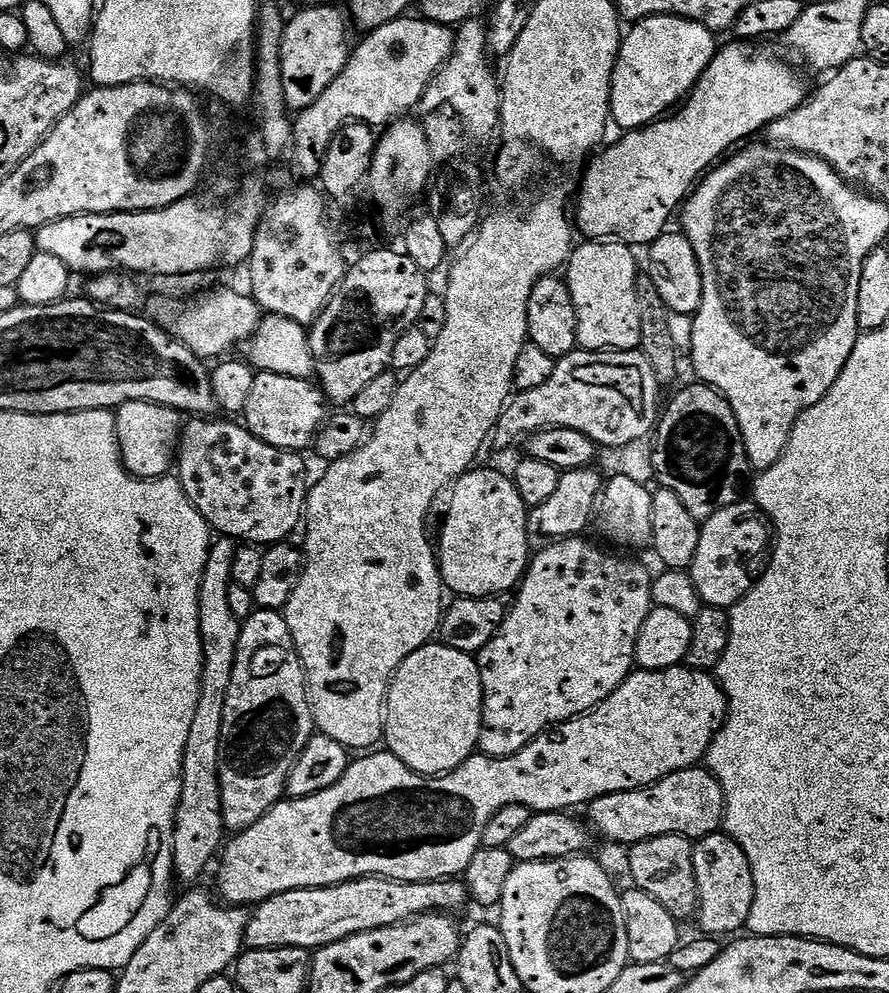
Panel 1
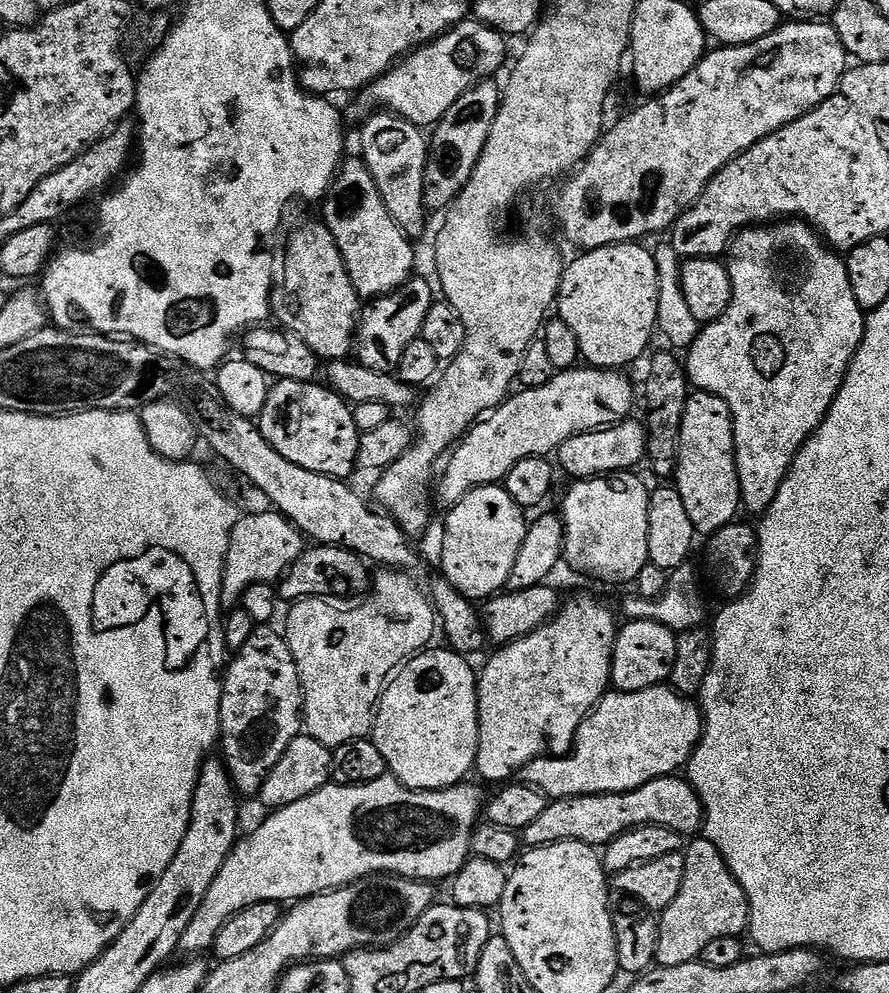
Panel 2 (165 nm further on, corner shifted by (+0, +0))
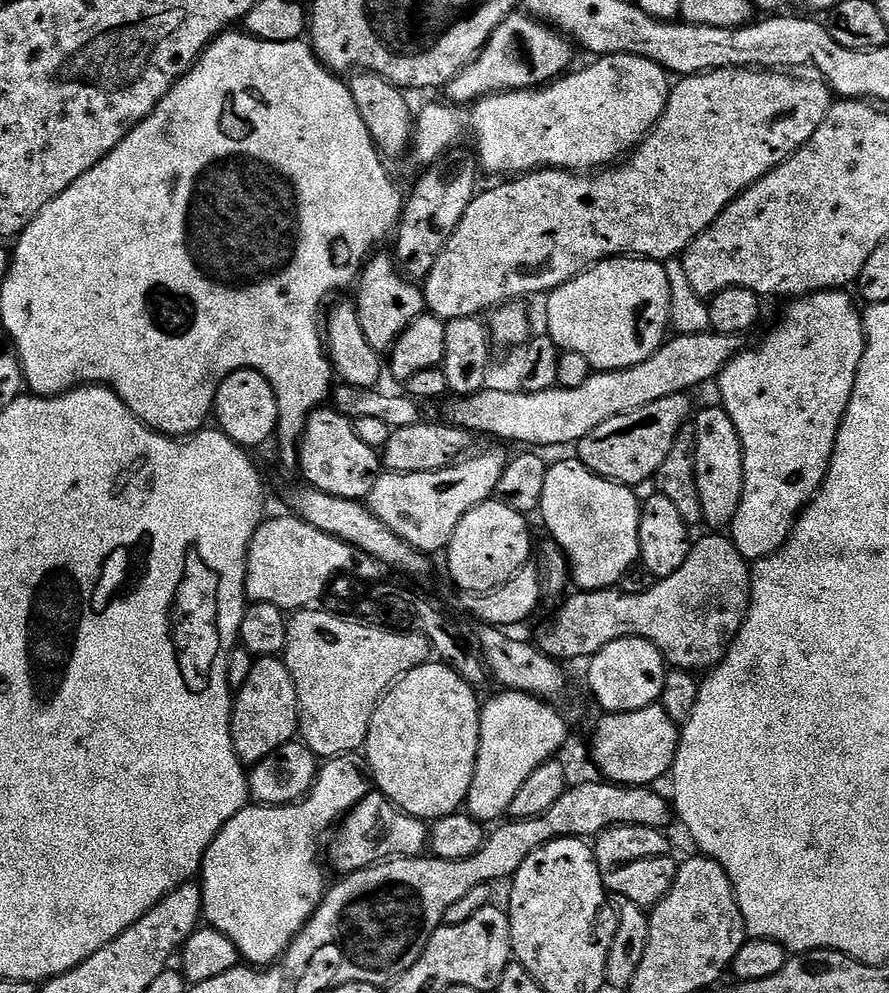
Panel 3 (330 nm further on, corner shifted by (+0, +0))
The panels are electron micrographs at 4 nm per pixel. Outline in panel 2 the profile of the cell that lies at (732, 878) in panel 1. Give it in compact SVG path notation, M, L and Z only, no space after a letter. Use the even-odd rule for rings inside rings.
M696 838L685 847L684 853L686 870L682 878L682 890L678 890L678 898L674 898L674 902L670 902L670 906L658 916L660 941L656 947L655 963L659 966L682 966L691 960L699 960L703 957L706 946L714 942L714 938L743 937L748 930L748 899L722 858L718 846L709 840Z

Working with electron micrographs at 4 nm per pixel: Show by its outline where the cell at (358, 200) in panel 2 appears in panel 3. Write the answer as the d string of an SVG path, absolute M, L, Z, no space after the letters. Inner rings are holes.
M373 255L360 269L360 278L354 288L354 303L358 322L362 322L362 334L366 334L366 342L370 342L376 352L388 354L401 334L419 316L425 315L426 305L423 291L407 276L402 275L396 267L395 259L391 255L380 255Z

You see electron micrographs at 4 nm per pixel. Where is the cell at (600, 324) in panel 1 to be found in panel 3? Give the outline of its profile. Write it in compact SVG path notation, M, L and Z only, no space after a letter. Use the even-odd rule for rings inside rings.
M630 255L602 260L547 293L546 334L561 352L582 354L582 358L586 358L595 371L613 372L638 366L638 362L646 362L646 358L653 356L669 335L670 296L670 281L661 261Z

